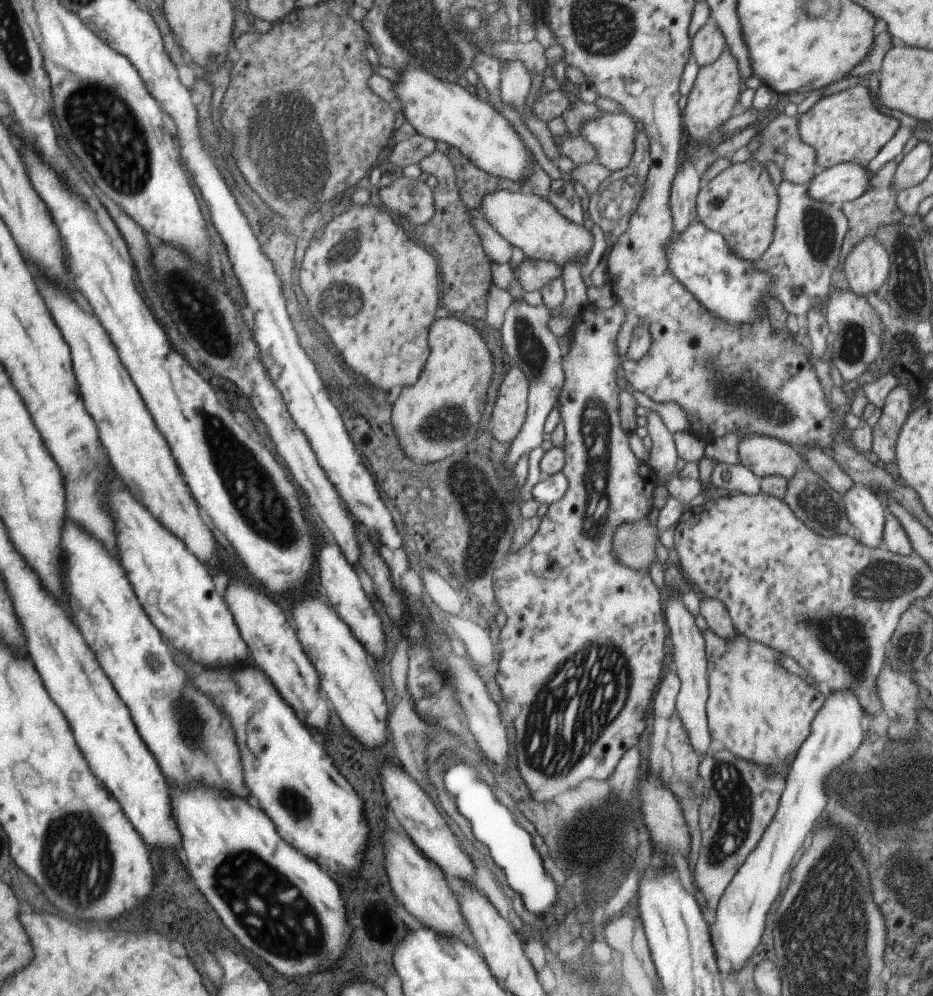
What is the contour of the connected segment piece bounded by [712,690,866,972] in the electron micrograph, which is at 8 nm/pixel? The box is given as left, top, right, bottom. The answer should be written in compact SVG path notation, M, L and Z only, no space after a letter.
M829 690L825 693L826 700L812 722L811 734L808 734L807 740L800 746L788 773L773 819L758 846L750 852L744 866L736 872L726 887L726 894L718 904L716 922L712 928L712 932L716 934L716 958L728 960L734 972L746 966L748 958L754 954L754 948L760 944L768 910L772 910L770 906L774 906L776 900L780 900L782 896L784 876L790 870L796 852L802 848L810 831L815 830L814 824L828 804L826 780L834 770L850 760L850 756L858 750L865 737L866 715L856 694L850 690Z

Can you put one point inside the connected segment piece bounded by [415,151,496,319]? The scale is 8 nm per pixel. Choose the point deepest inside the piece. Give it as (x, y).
(470, 270)

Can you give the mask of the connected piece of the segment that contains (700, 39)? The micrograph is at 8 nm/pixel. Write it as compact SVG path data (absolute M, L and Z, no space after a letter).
M707 21L692 38L692 56L698 66L716 62L727 48L727 39L714 21Z

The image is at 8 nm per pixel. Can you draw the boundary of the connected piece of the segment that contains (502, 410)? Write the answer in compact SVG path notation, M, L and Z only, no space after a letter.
M514 365L508 370L498 390L492 415L491 433L500 442L512 442L527 421L528 377Z

